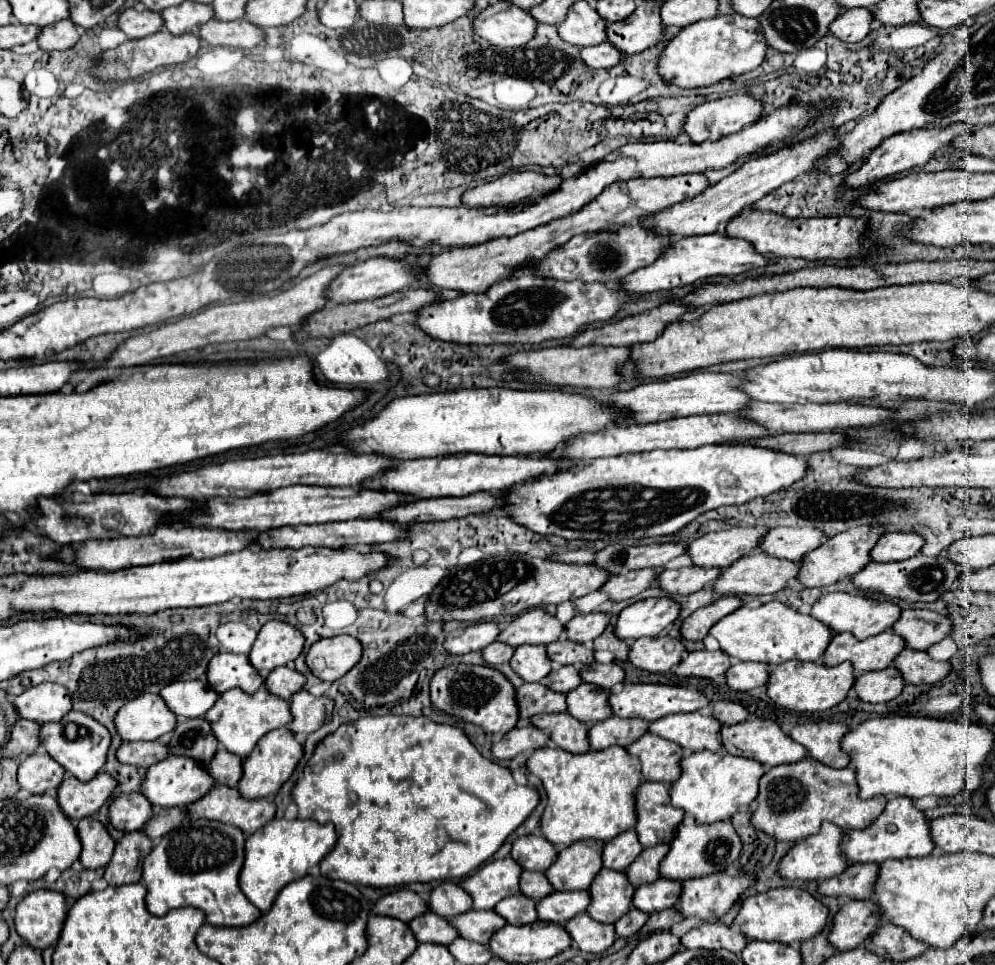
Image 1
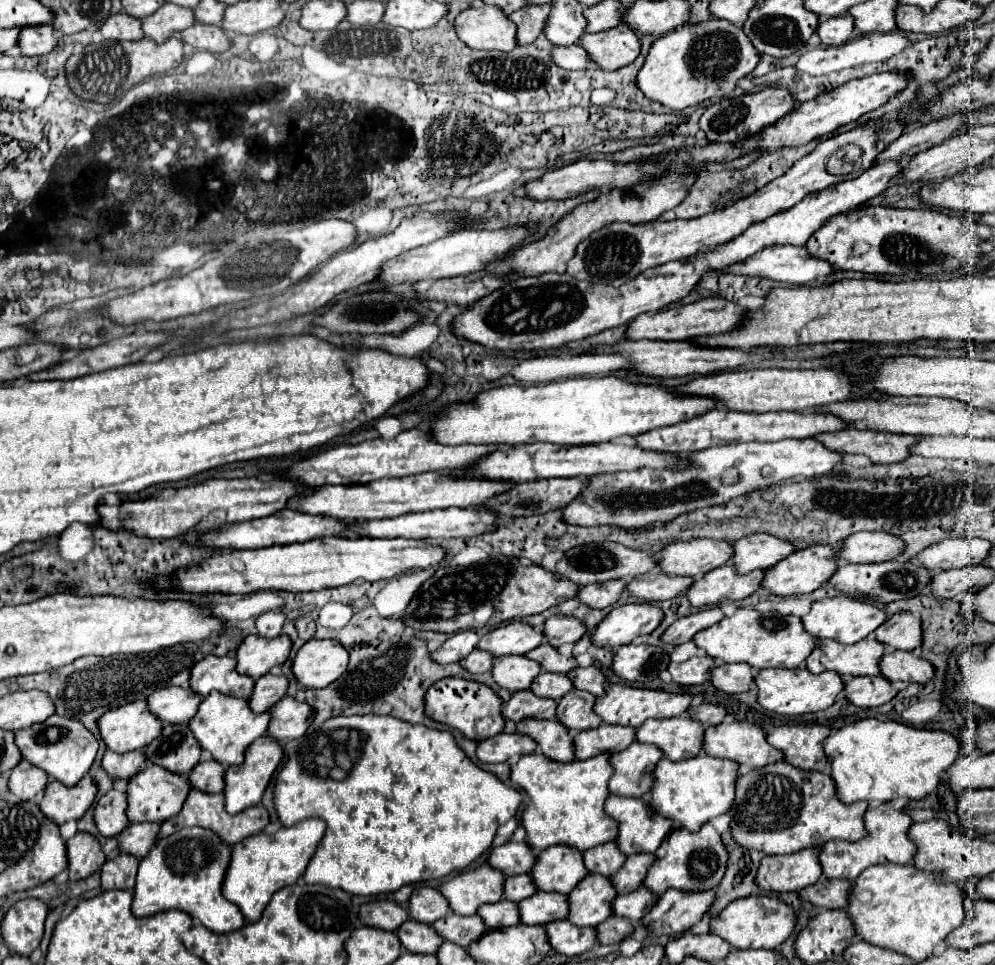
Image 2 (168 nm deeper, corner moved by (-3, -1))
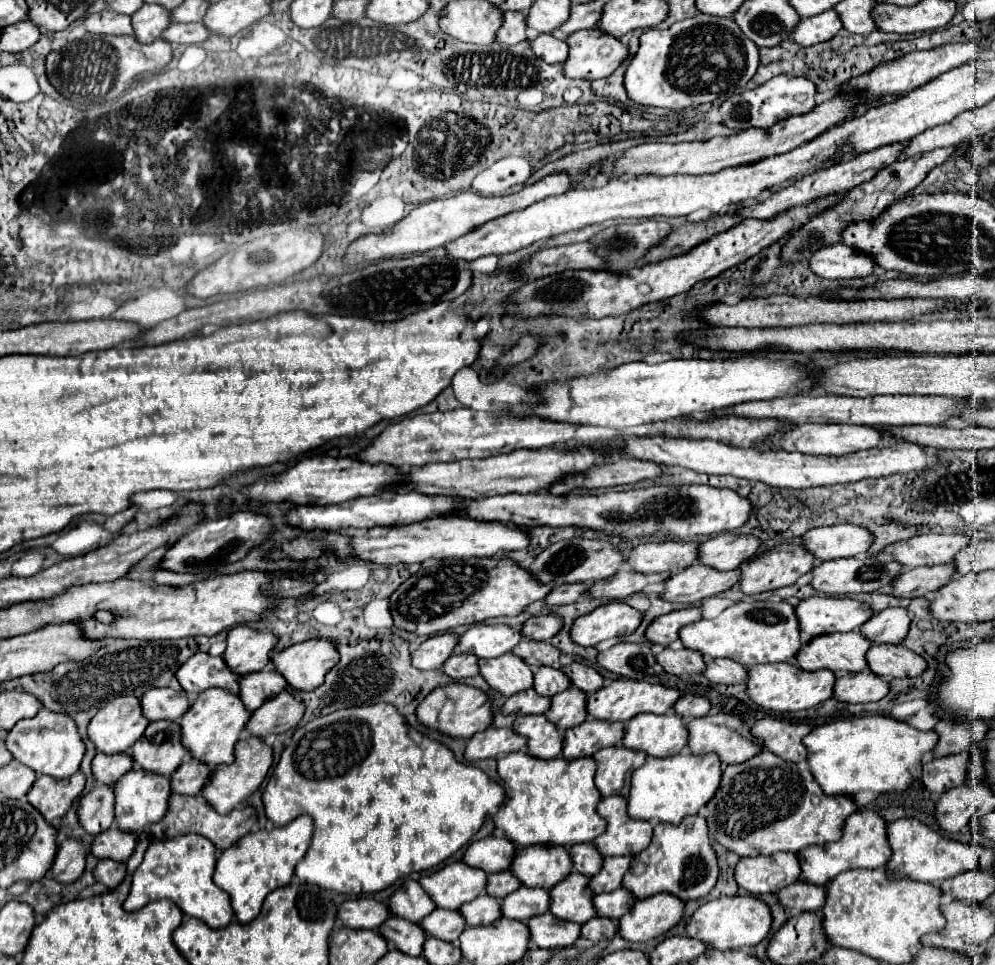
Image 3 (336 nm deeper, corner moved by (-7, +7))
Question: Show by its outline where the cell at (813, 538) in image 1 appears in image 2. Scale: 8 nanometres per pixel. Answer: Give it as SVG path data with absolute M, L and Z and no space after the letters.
M753 534L737 540L735 556L731 564L737 566L737 572L751 572L751 570L765 570L773 564L781 562L785 556L793 554L797 548L789 540L779 540L777 536L769 534Z

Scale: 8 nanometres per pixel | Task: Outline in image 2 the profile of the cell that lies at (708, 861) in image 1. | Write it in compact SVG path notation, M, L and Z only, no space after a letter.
M703 824L699 832L689 832L687 828L673 828L665 836L665 840L661 842L655 854L657 854L657 860L649 868L643 886L647 886L657 896L661 896L669 888L689 890L689 892L715 888L721 882L729 860L729 852L719 832L711 824Z

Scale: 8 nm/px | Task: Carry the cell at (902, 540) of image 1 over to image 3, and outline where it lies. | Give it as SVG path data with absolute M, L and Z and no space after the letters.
M837 524L811 528L801 536L801 544L819 560L837 560L849 558L867 552L873 536L853 524Z

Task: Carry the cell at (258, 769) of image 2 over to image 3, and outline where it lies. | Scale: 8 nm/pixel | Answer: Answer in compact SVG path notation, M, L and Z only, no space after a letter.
M243 736L235 744L235 762L233 764L219 764L211 770L207 784L201 790L201 796L209 800L211 808L217 808L217 812L225 814L231 812L237 804L245 802L265 780L269 768L273 764L273 752L269 746L265 746L257 736Z

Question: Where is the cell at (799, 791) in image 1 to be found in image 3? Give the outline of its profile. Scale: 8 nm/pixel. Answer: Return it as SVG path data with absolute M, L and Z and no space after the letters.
M761 750L747 762L725 766L721 784L713 794L713 800L709 800L705 808L707 808L709 838L727 848L729 852L735 852L737 856L771 856L775 852L797 854L801 848L839 840L845 818L857 812L857 806L851 798L823 794L819 784L813 780L807 764L785 762L767 750Z

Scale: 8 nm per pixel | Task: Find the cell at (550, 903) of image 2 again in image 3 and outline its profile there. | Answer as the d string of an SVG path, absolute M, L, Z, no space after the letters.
M519 888L501 900L501 916L539 916L549 910L549 894L543 888Z

